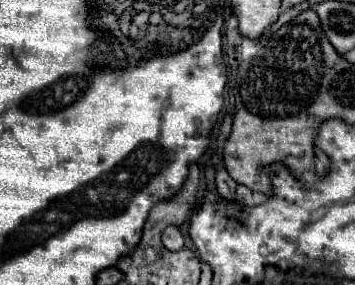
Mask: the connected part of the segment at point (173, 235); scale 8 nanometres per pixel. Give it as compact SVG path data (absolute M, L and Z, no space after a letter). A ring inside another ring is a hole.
M166 226L162 230L162 244L168 250L180 250L184 246L184 238L182 238L182 234L180 234L180 230L176 226Z

